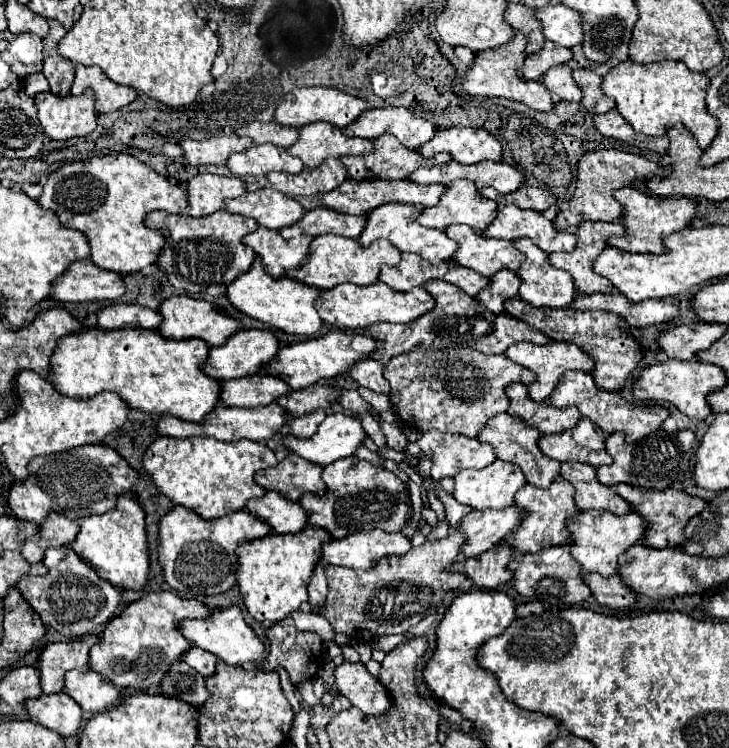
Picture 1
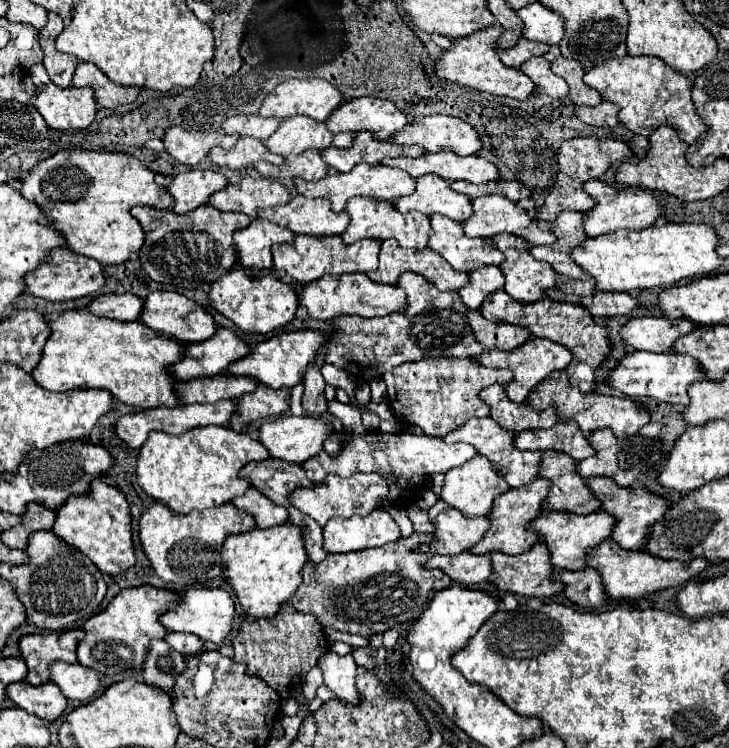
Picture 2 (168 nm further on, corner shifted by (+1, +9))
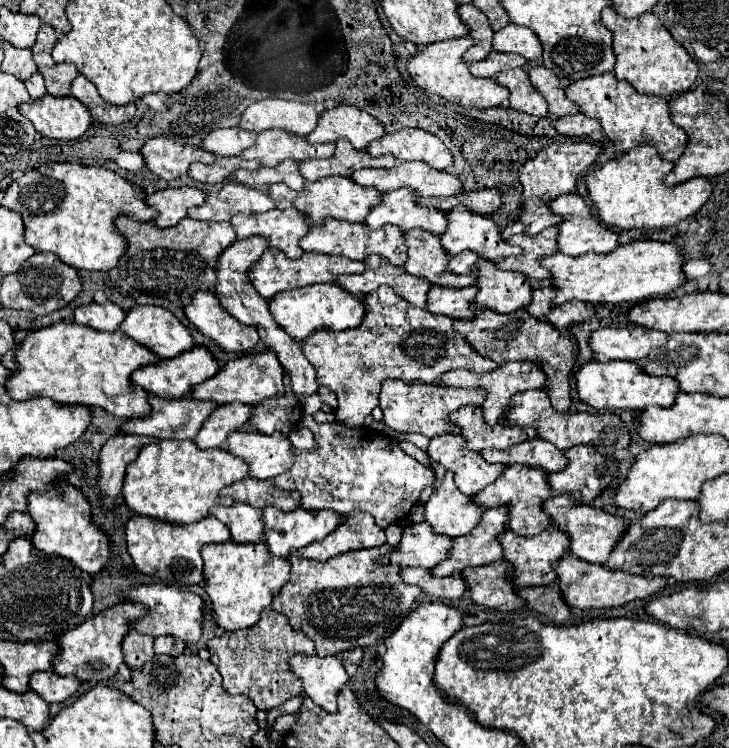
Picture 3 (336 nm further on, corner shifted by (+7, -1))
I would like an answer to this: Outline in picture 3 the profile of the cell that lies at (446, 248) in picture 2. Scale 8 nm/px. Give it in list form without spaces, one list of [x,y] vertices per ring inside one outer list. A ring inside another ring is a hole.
[[[413,228],[403,232],[403,238],[407,244],[407,262],[403,264],[405,272],[421,276],[441,288],[465,288],[475,284],[473,276],[453,276],[447,272],[449,256],[441,248],[439,236]]]

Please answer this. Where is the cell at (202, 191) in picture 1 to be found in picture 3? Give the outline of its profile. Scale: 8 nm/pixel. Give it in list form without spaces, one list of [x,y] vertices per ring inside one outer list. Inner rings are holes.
[[[165,188],[157,190],[155,194],[147,196],[145,202],[157,210],[155,226],[157,228],[171,228],[179,224],[191,206],[201,206],[205,202],[205,192],[197,188]]]

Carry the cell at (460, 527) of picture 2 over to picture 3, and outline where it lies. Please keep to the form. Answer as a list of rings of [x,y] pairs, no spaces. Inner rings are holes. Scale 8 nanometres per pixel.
[[[425,522],[411,524],[403,530],[397,548],[391,554],[383,556],[379,562],[397,564],[401,568],[421,566],[431,570],[435,564],[447,558],[451,542],[453,538],[449,536],[435,536],[431,526]]]

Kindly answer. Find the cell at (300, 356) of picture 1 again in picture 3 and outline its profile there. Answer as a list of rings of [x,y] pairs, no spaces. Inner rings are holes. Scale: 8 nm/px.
[[[261,352],[261,354],[253,354],[253,356],[241,356],[233,362],[227,362],[225,366],[221,366],[221,370],[205,380],[203,384],[197,384],[195,390],[191,390],[191,398],[197,400],[211,400],[215,404],[231,404],[231,402],[241,402],[241,404],[259,404],[265,398],[273,398],[273,396],[281,396],[283,394],[283,370],[281,364],[277,360],[275,354]]]

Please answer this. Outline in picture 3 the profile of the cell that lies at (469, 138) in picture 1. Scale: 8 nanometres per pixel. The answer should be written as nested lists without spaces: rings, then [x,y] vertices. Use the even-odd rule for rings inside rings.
[[[405,128],[395,134],[387,134],[371,142],[365,152],[369,156],[393,154],[399,162],[419,160],[437,170],[445,170],[453,164],[453,156],[445,148],[445,144],[437,136],[419,128]]]

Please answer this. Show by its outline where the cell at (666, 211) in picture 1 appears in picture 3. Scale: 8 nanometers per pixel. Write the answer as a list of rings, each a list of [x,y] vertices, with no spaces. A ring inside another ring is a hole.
[[[563,194],[559,198],[555,198],[549,204],[551,212],[555,212],[557,216],[563,218],[563,222],[559,224],[559,240],[557,240],[557,248],[563,254],[569,256],[581,256],[587,252],[595,252],[595,254],[605,254],[611,252],[619,246],[617,242],[617,234],[611,232],[605,224],[597,222],[597,218],[591,214],[591,208],[585,204],[585,200],[577,194]]]

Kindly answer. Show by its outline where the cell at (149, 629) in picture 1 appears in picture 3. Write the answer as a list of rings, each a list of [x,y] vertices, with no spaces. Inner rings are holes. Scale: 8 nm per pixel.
[[[121,602],[115,604],[97,616],[87,618],[79,628],[73,628],[65,632],[57,644],[59,644],[59,656],[55,656],[53,672],[59,676],[75,676],[79,680],[89,680],[89,682],[99,682],[99,680],[109,680],[117,674],[119,664],[123,662],[123,652],[121,652],[121,640],[123,636],[131,630],[129,624],[137,618],[141,618],[143,604],[137,602]]]

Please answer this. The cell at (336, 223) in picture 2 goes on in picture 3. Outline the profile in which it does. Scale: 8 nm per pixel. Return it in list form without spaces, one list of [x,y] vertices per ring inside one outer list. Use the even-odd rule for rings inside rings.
[[[273,208],[263,214],[239,214],[231,218],[231,226],[237,232],[237,240],[249,236],[263,236],[267,238],[269,248],[277,248],[289,258],[303,256],[299,240],[303,238],[303,232],[309,230],[303,214],[295,208]]]

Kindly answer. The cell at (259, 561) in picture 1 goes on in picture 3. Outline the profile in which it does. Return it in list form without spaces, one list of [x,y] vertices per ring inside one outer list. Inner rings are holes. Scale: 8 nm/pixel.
[[[207,544],[201,548],[203,558],[203,588],[213,604],[215,624],[223,630],[251,628],[263,608],[271,606],[273,596],[279,594],[289,580],[289,560],[267,554],[265,544]]]

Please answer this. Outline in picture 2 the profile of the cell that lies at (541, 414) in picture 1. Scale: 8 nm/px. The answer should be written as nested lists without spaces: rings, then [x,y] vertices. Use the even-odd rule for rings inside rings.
[[[491,384],[479,394],[487,404],[491,404],[491,418],[501,424],[505,430],[537,430],[537,428],[551,428],[553,424],[559,422],[557,410],[553,406],[545,410],[533,410],[529,404],[517,404],[509,402],[509,396],[505,394],[505,386],[501,384]]]

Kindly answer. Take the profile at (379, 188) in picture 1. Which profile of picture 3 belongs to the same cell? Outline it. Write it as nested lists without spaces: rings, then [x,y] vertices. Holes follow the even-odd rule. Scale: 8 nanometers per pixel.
[[[327,176],[323,180],[315,180],[311,184],[305,184],[305,188],[299,192],[287,188],[285,184],[273,184],[273,186],[269,186],[267,194],[275,202],[277,208],[293,206],[299,212],[303,212],[307,216],[307,224],[321,224],[327,216],[343,220],[343,222],[363,222],[363,218],[367,216],[371,206],[379,204],[379,198],[383,196],[381,192],[377,192],[373,188],[363,188],[345,176]]]

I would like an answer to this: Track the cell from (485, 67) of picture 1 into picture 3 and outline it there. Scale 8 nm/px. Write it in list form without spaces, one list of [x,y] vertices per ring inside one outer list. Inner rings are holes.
[[[471,36],[457,38],[457,40],[443,40],[429,46],[419,48],[415,56],[407,62],[407,72],[415,80],[415,84],[427,92],[433,92],[451,104],[459,106],[473,106],[473,108],[493,108],[499,106],[503,100],[509,98],[507,88],[495,84],[493,78],[475,78],[469,74],[469,66],[463,64],[463,52],[473,46]]]

